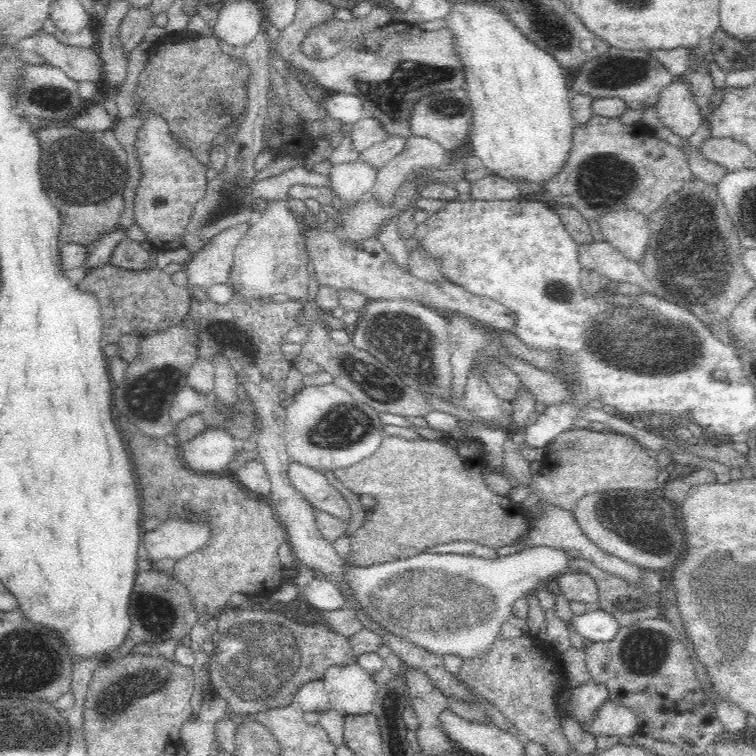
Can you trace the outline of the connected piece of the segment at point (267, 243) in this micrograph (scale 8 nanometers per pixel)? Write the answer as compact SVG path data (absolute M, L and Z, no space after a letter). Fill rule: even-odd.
M290 198L266 200L266 208L258 212L256 222L250 224L246 236L236 246L228 286L240 290L244 298L272 298L276 294L288 294L290 300L302 300L302 304L308 302L306 296L314 276L306 256L304 224L290 210L288 200Z

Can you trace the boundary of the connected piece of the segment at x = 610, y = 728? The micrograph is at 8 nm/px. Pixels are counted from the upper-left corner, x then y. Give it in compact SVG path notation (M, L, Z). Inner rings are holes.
M604 702L602 708L596 712L596 718L588 724L582 724L582 730L590 736L600 736L600 734L610 734L610 736L634 736L638 734L638 718L636 714L626 708L618 706L614 702Z

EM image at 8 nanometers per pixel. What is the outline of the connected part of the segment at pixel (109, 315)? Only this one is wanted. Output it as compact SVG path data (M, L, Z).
M108 262L90 268L78 286L82 290L90 290L100 300L104 314L104 346L118 342L122 336L150 338L154 334L160 334L162 330L182 324L182 318L190 308L190 290L176 286L170 280L170 274L166 274L162 268L128 270Z

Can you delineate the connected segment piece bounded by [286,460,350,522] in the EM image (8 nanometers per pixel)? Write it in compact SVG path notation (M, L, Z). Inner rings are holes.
M290 460L286 474L290 484L306 496L306 500L314 506L314 510L328 512L330 516L350 522L350 506L342 498L342 494L328 482L326 472L320 472L316 468Z

